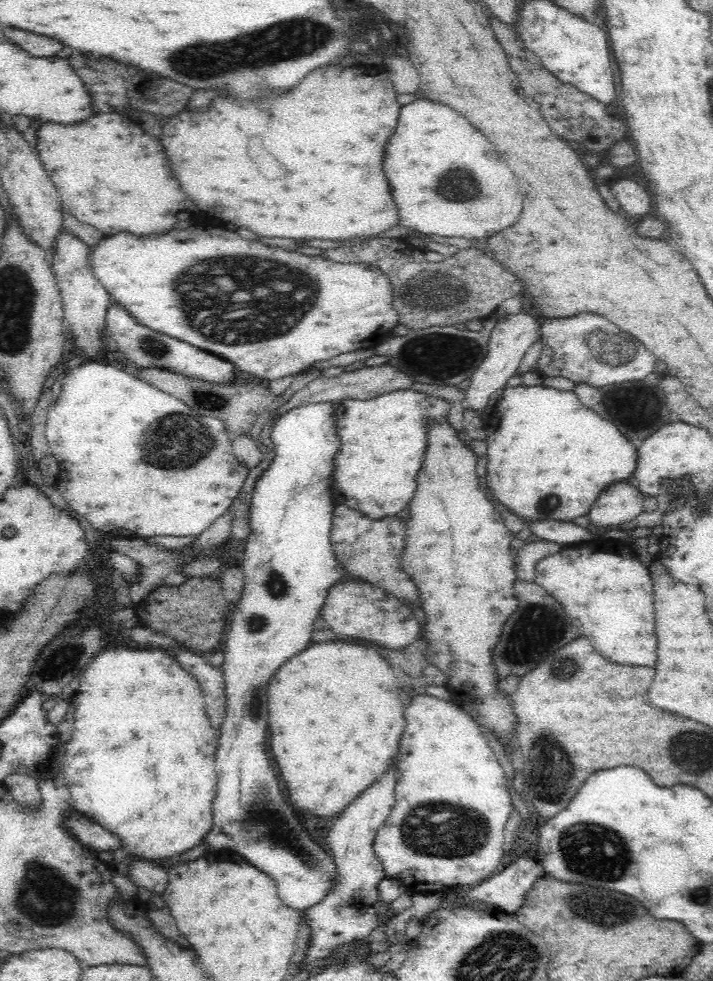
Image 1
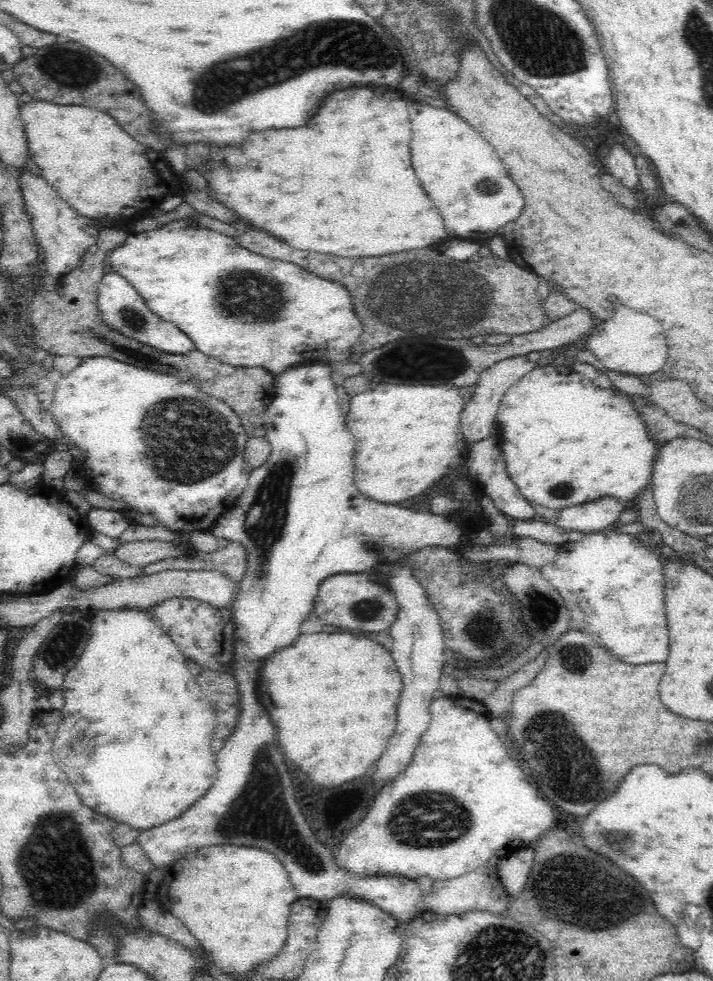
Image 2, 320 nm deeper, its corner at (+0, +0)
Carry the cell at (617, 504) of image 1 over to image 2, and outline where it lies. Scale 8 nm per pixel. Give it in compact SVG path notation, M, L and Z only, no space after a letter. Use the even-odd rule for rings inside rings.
M602 498L590 504L576 504L560 508L557 517L552 519L554 525L567 530L597 533L598 530L617 524L620 512L624 506L616 498Z

